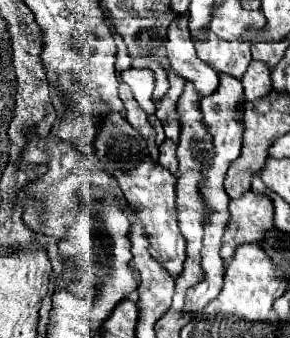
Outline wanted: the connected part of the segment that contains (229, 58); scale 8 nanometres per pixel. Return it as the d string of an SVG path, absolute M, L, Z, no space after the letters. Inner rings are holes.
M205 33L201 45L197 45L197 55L207 61L215 71L231 73L241 79L251 63L251 43L247 41L223 41L215 33Z

